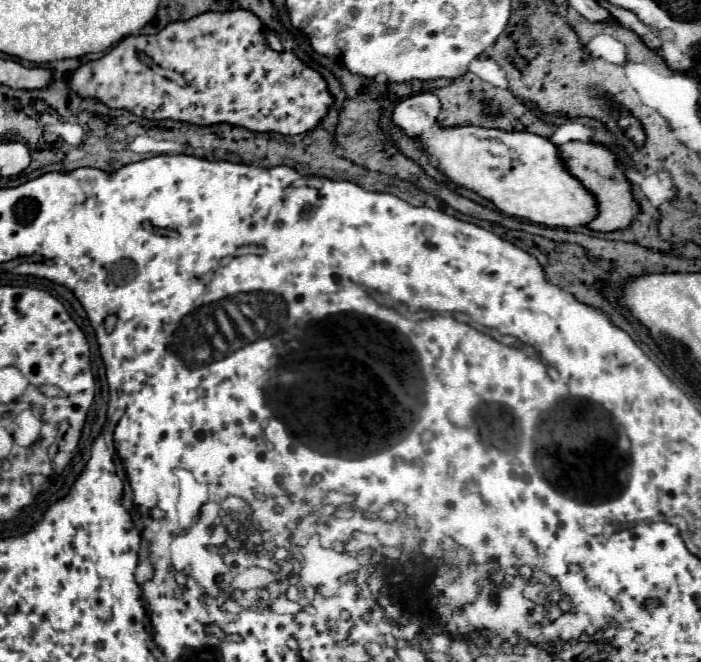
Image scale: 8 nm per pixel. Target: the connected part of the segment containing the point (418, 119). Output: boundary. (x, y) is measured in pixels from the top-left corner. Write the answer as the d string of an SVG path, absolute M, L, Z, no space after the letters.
M420 93L402 99L394 111L392 111L392 123L406 135L418 135L422 143L426 143L426 155L434 157L438 161L438 171L446 175L452 183L458 187L464 187L490 203L496 205L498 211L526 219L538 225L546 227L576 227L586 225L596 217L596 201L594 197L582 187L578 179L574 179L566 169L562 159L558 157L556 145L552 145L548 139L534 135L534 133L516 133L516 131L502 131L502 129L486 129L486 127L474 127L474 125L462 125L462 127L438 127L434 119L438 117L438 97L432 93Z

